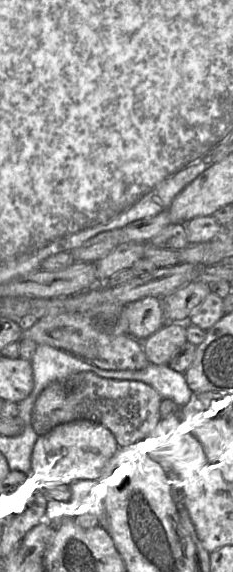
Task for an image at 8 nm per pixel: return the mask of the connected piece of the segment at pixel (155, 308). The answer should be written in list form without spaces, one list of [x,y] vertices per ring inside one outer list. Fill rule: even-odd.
[[[147,297],[122,309],[122,317],[128,322],[128,335],[140,342],[160,330],[165,324],[163,300]]]

